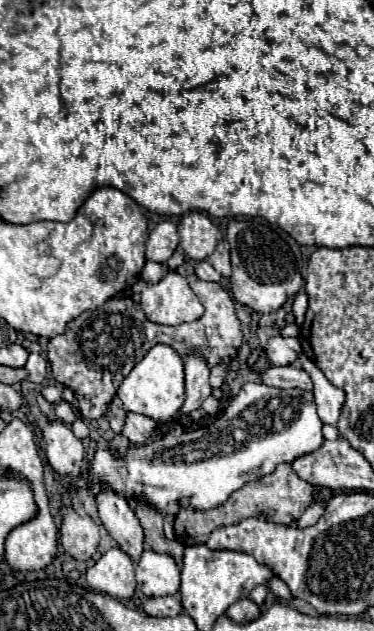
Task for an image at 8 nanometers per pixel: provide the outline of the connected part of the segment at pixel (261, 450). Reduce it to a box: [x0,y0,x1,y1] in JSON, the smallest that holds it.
[88,383,324,515]

